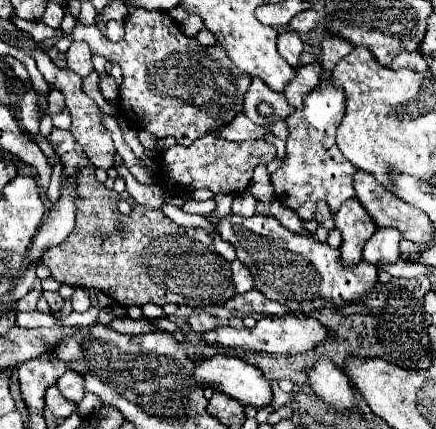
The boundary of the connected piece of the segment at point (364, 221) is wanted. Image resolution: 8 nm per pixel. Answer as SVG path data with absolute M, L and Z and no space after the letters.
M349 198L335 214L335 226L341 230L343 236L343 246L341 246L343 264L351 266L361 262L363 244L377 230L377 224L369 216L369 212L363 208L363 204L357 198Z

